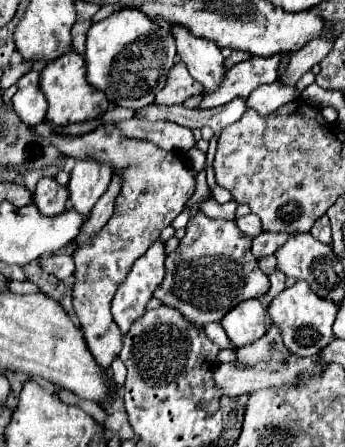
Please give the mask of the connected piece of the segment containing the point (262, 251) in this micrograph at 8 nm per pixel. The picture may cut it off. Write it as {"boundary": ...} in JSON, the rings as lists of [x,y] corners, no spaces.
{"boundary":[[[259,234],[257,238],[253,238],[253,256],[255,258],[263,258],[263,256],[269,256],[269,254],[275,254],[277,248],[289,240],[291,234]]]}

